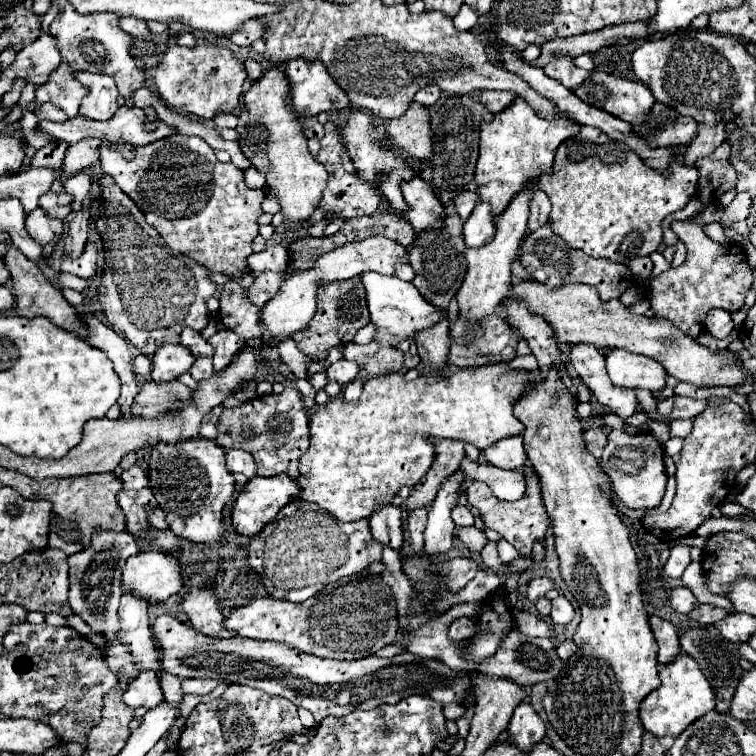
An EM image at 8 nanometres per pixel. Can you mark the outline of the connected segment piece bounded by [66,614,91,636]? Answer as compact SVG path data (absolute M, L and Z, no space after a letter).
M75 614L66 617L69 626L79 632L82 636L87 636L91 632L91 628Z

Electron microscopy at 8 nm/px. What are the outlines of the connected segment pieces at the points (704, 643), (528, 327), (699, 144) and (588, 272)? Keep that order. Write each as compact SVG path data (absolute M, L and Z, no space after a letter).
M701 626L701 628L685 630L679 636L679 646L685 654L689 654L691 658L697 660L697 664L701 666L709 684L713 686L715 696L721 700L731 700L731 696L735 694L735 684L739 682L739 674L743 674L743 670L739 666L739 658L741 658L739 646L729 642L727 638L723 638L715 626Z
M507 298L505 304L509 326L529 342L529 348L539 362L539 370L545 372L551 364L567 364L567 356L559 352L551 326L545 320L539 320L539 316L531 316L531 312L527 312L527 306L521 300Z
M717 122L715 126L697 124L697 136L687 146L687 152L685 152L685 164L687 166L695 166L697 158L709 156L719 144L723 144L725 128L721 128L721 126L723 126L721 122Z
M551 222L543 224L535 232L527 234L519 246L519 256L517 260L523 264L523 268L537 278L539 282L545 282L549 288L563 286L567 282L577 282L577 284L591 284L597 288L601 300L611 300L611 298L621 298L621 294L633 284L633 274L627 266L611 262L607 258L593 258L587 256L583 250L575 250L569 244L565 244L559 234L553 232Z

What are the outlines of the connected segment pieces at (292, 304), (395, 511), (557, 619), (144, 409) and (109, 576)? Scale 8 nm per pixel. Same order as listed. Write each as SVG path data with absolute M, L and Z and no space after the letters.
M373 236L373 238L367 238L363 242L347 243L331 250L331 252L321 254L315 260L315 266L311 270L295 270L295 272L291 272L291 276L281 282L279 292L261 310L261 326L265 330L269 330L269 334L271 334L271 340L261 338L263 352L271 350L281 340L289 340L295 332L301 332L309 324L309 320L315 314L317 290L323 284L331 284L331 282L339 282L339 280L349 280L349 278L359 276L359 272L367 272L367 270L391 276L391 274L395 274L395 270L393 270L393 262L395 260L407 262L405 254L407 254L407 250L403 246L399 246L399 244L395 244L393 240Z
M393 504L375 506L375 512L369 518L371 534L383 546L399 550L403 544L403 528L401 528L401 508Z
M559 594L557 598L553 598L551 604L553 604L553 610L551 610L549 618L551 618L553 624L565 626L565 624L569 624L573 620L573 614L575 614L573 606L571 606L571 602L563 594Z
M177 380L171 382L145 382L141 384L139 394L131 406L131 414L135 416L157 416L159 412L167 412L171 408L171 400L185 400L189 396L189 388Z
M99 530L99 532L93 532L91 544L87 548L71 554L67 560L69 562L69 606L71 610L79 614L93 628L93 632L105 638L107 652L103 656L107 660L107 666L113 672L121 670L129 680L133 680L139 674L139 668L135 668L135 660L129 656L127 648L115 642L115 632L119 630L117 608L119 608L119 598L123 594L119 588L119 572L125 560L133 554L137 554L137 542L131 536L131 532Z

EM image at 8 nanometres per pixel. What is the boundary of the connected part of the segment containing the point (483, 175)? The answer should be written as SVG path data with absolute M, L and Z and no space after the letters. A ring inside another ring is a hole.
M517 96L503 112L495 114L491 122L481 124L475 182L479 184L479 198L491 204L493 216L499 216L527 182L537 180L543 172L549 172L557 146L575 136L579 130L581 126L569 118L555 116L547 120L539 116L521 96Z

